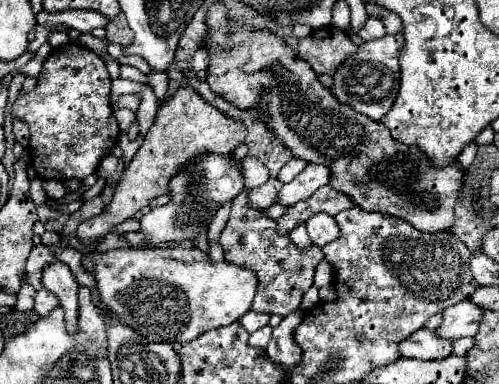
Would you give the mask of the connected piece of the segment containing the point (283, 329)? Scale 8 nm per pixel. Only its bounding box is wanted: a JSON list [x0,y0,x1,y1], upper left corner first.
[265,310,303,366]

